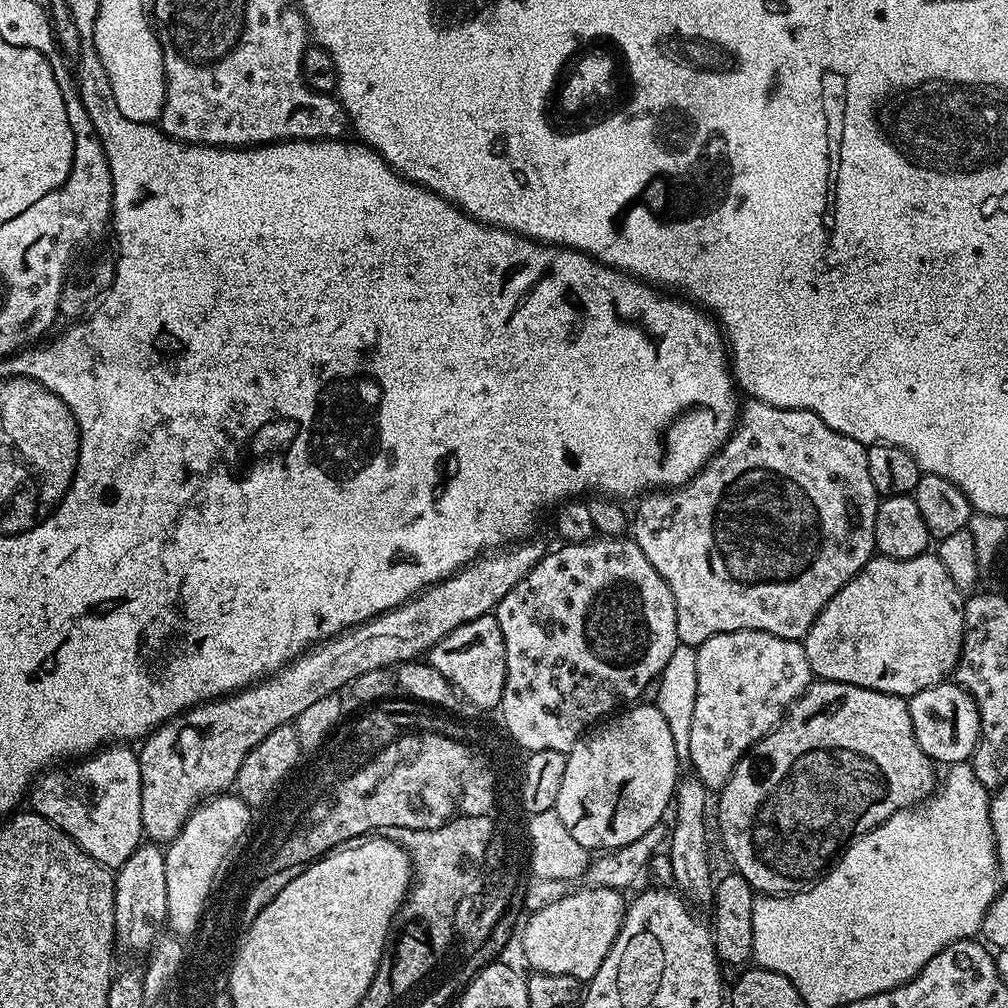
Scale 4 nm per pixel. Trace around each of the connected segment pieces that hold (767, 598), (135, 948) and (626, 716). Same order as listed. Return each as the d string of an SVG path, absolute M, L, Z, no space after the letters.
M749 399L748 405L738 412L738 427L724 441L719 452L704 465L703 469L688 483L671 490L652 490L639 501L636 517L630 520L630 536L636 545L650 558L650 566L662 574L664 581L670 586L670 594L674 598L676 611L676 639L681 644L699 646L706 638L714 638L719 632L737 632L738 630L758 630L769 632L778 638L803 641L816 616L866 566L876 552L874 538L874 518L878 497L874 490L874 482L870 482L868 469L868 448L854 438L846 438L846 434L838 434L818 414L807 412L801 408L779 408L763 404L761 400Z
M151 842L140 847L126 858L122 867L115 869L114 879L114 922L116 923L116 944L132 952L147 953L156 936L161 934L168 919L166 910L166 862L165 849Z
M637 703L605 719L599 726L585 732L580 741L566 753L566 774L558 790L555 810L575 841L589 850L613 850L634 842L652 826L661 823L665 819L664 811L667 808L669 811L673 803L678 779L674 738L666 718L662 718L655 703L644 703Z

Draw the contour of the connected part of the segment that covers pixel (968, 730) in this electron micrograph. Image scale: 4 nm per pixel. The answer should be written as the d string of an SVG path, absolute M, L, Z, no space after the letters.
M955 682L935 684L907 697L907 702L910 722L914 722L914 738L918 738L918 746L933 762L951 766L971 761L980 737L980 719L974 698L963 686Z

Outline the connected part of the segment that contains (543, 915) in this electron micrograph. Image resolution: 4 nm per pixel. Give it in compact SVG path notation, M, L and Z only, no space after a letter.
M581 887L577 892L565 891L557 901L528 916L520 944L524 947L529 969L546 974L570 974L582 982L598 974L598 966L602 966L620 933L626 896L615 888Z

